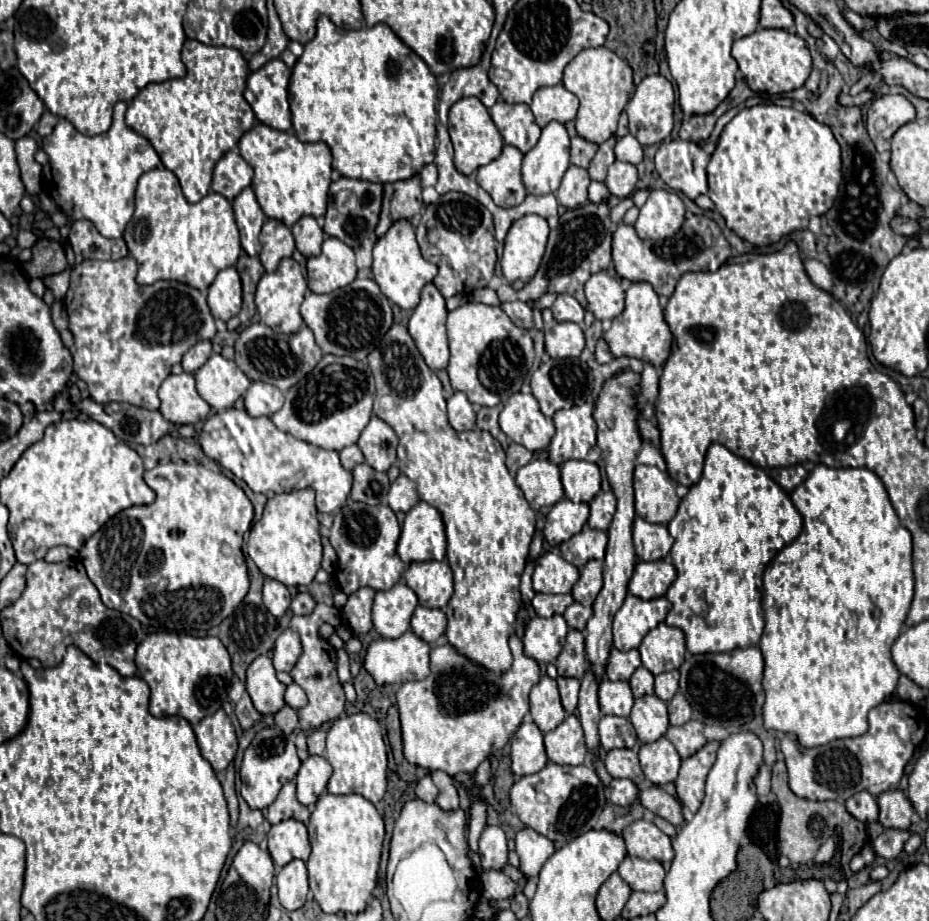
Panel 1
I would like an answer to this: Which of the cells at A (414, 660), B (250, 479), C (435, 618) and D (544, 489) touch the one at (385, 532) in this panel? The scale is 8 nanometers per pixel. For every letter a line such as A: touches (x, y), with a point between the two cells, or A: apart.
A: apart
B: touches (340, 508)
C: apart
D: apart

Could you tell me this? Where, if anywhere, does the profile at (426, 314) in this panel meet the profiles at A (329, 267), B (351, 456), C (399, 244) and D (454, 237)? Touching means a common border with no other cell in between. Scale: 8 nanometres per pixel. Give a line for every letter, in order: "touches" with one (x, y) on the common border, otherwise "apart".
A: apart
B: apart
C: touches (420, 294)
D: touches (438, 290)

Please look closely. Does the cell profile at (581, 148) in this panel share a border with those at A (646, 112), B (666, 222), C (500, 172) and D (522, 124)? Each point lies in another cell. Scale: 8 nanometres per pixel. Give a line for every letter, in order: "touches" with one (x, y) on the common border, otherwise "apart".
A: apart
B: apart
C: apart
D: apart

